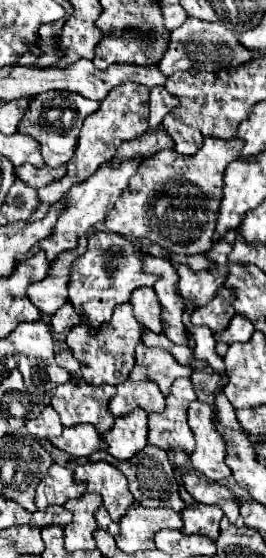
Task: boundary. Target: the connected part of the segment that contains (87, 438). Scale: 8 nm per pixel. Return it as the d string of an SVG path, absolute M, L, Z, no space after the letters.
M77 424L73 428L63 428L61 436L53 438L51 444L75 458L81 458L99 450L101 438L91 424Z

